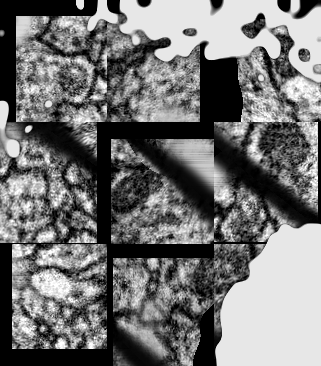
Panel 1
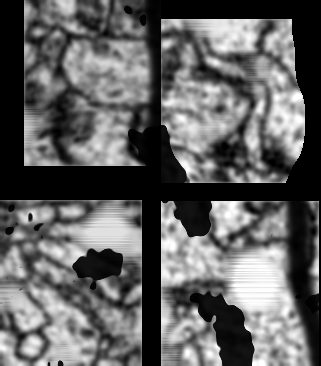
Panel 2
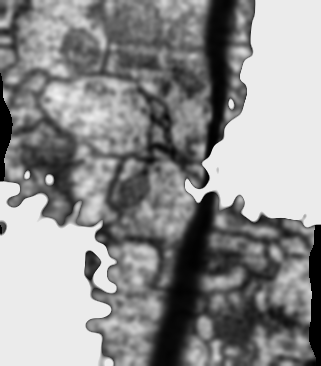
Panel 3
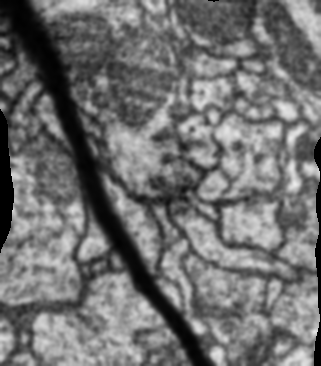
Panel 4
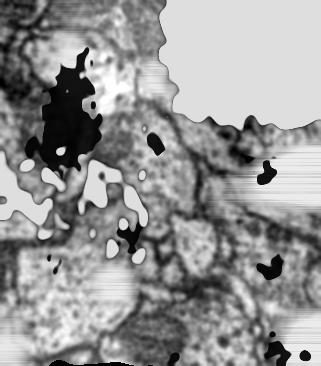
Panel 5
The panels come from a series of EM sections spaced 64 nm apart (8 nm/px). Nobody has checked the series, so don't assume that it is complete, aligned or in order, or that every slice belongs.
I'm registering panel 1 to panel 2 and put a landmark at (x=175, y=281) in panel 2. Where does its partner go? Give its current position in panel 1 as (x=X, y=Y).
(x=113, y=46)

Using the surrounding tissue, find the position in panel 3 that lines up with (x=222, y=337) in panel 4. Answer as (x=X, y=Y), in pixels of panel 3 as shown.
(x=207, y=305)

